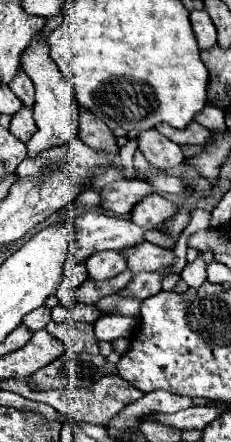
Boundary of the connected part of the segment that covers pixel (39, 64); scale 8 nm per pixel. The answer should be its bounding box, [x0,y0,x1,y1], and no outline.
[20,33,80,157]

